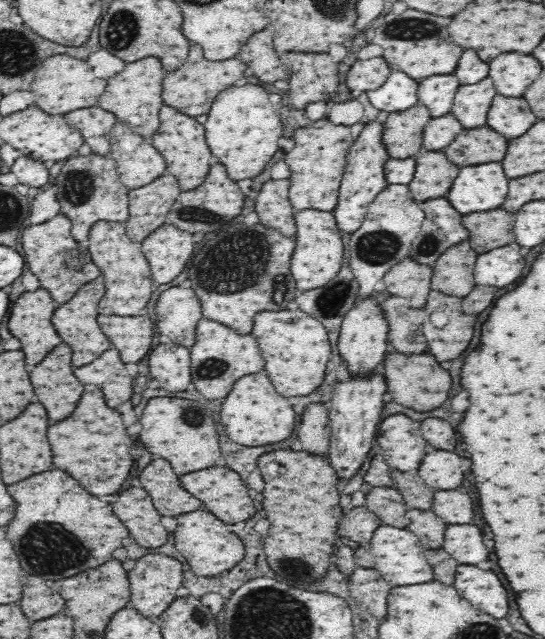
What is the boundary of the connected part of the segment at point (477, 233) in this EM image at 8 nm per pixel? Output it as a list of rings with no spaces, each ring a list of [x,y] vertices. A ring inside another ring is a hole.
[[[498,208],[490,212],[478,212],[462,216],[464,228],[470,232],[470,244],[478,254],[486,252],[490,244],[498,248],[496,244],[512,244],[514,242],[514,214]],[[480,244],[488,244],[486,248],[480,248]]]

